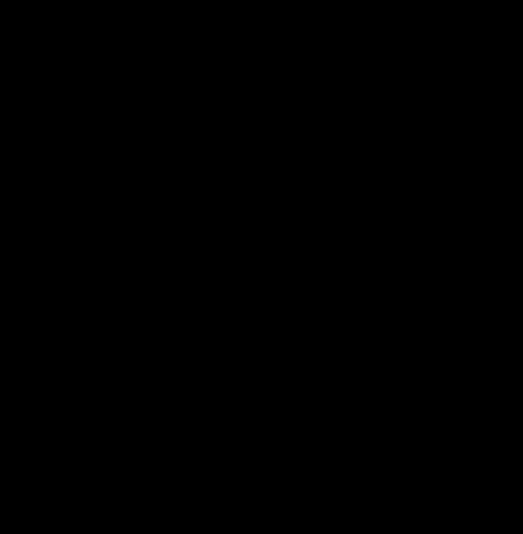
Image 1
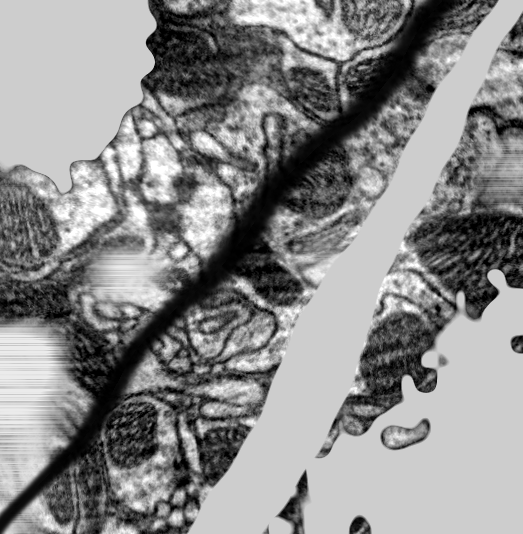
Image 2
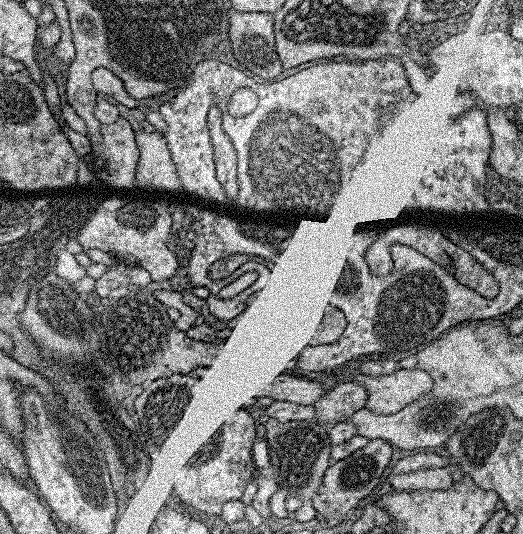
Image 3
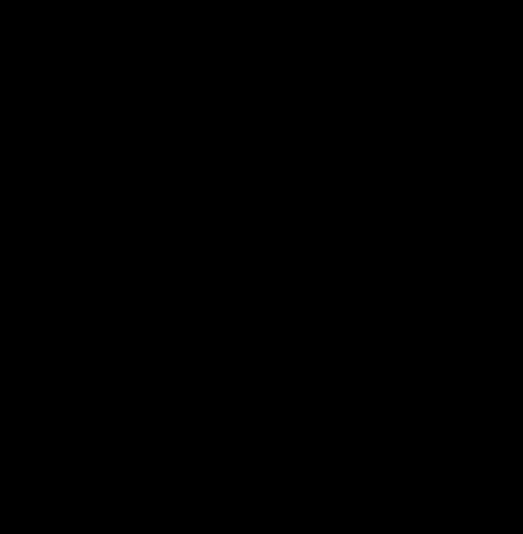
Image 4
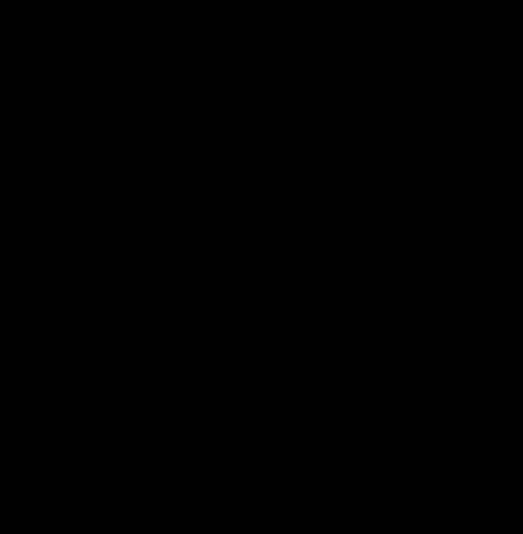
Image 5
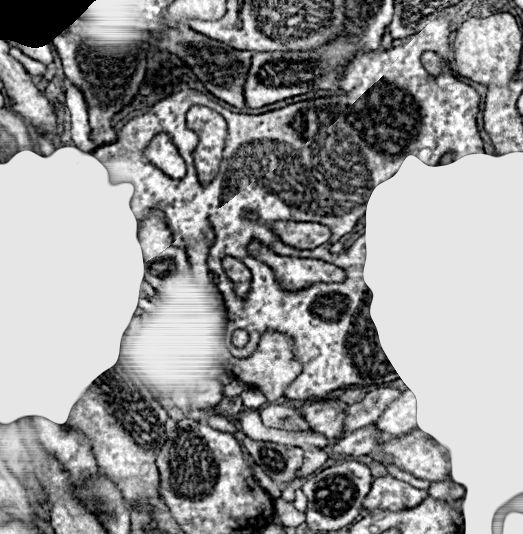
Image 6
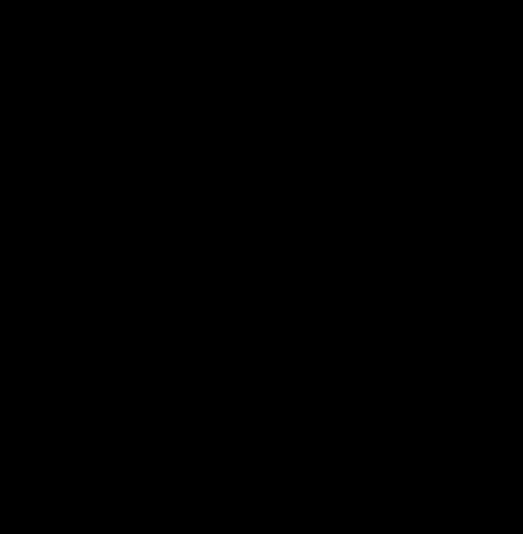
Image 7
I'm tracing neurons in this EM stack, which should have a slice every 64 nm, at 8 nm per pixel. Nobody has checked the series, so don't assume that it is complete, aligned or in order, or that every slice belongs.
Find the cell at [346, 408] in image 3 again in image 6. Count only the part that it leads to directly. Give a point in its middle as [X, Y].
[367, 412]

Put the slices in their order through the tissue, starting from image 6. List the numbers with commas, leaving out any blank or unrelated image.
6, 2, 3

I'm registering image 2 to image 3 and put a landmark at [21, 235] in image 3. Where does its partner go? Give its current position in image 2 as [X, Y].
[39, 276]

